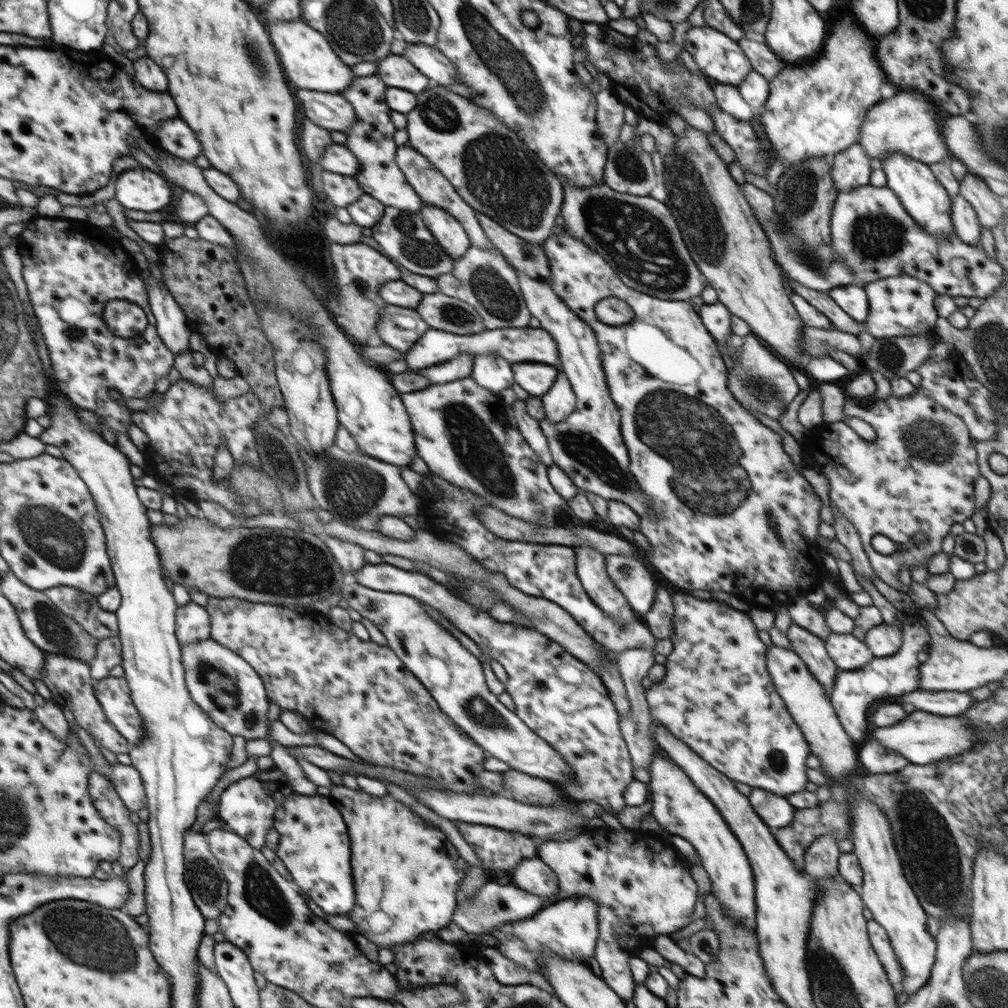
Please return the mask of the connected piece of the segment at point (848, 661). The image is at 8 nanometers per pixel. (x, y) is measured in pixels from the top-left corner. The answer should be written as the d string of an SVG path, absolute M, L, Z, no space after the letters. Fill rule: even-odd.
M830 633L825 640L825 647L838 669L862 669L874 656L864 641L852 633Z

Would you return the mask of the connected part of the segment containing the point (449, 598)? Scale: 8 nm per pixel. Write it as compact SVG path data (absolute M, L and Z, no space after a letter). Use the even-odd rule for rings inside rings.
M387 563L366 564L352 576L366 588L413 596L428 604L471 638L480 650L488 652L507 672L505 692L515 702L515 713L571 768L573 779L558 784L563 792L575 803L590 800L609 812L622 812L626 808L624 791L635 780L634 768L620 730L620 714L598 673L545 634L496 622L488 611L468 604L418 571L401 570Z

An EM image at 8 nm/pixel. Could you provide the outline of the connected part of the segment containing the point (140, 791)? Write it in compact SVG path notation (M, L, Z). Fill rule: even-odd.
M109 763L109 765L111 768L109 768L108 773L104 773L104 776L113 781L126 808L130 808L131 812L147 808L148 797L140 773L132 765L121 763Z

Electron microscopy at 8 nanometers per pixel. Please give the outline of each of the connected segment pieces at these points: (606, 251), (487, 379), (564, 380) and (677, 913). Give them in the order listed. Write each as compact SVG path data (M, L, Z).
M602 182L596 186L563 187L560 214L565 220L563 230L598 252L626 278L624 282L630 288L667 301L688 301L703 293L707 279L690 258L682 233L665 203L650 195L616 192Z
M482 354L475 356L471 377L494 394L515 383L511 364L502 356Z
M558 371L554 384L541 396L545 418L560 422L575 409L577 396L564 371Z
M607 826L584 829L582 833L567 841L544 841L540 845L540 858L558 874L559 891L553 901L587 896L597 904L598 930L595 958L598 960L606 984L627 1002L633 998L635 982L629 967L632 950L646 932L671 936L687 926L691 920L698 897L698 886L690 875L691 864L678 850L673 850L670 838L664 835L635 832L614 832Z

